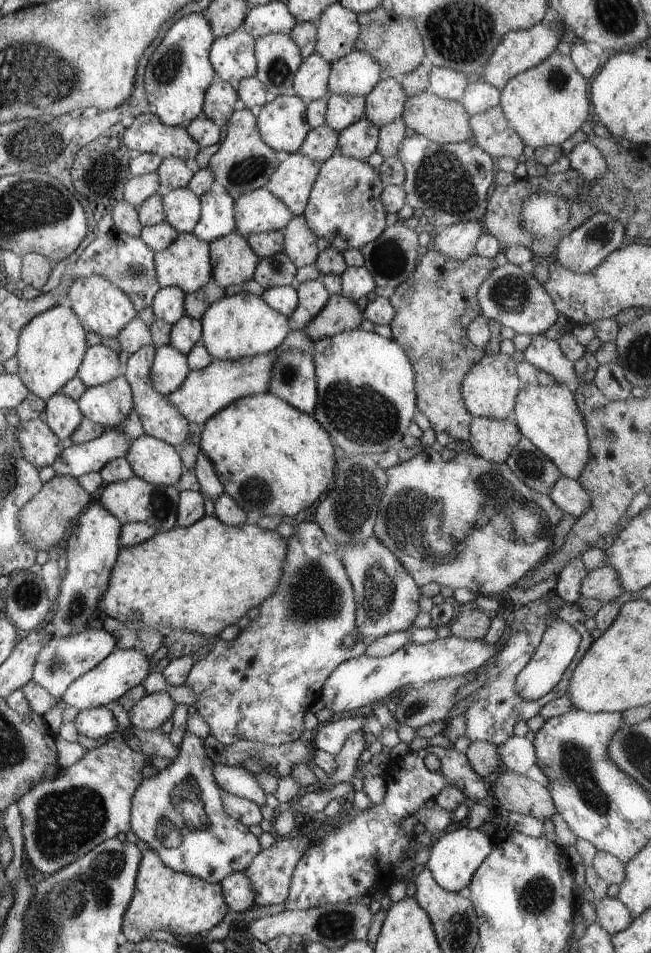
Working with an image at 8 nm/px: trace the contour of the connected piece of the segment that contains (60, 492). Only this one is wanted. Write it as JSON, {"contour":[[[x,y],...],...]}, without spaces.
{"contour":[[[55,475],[51,480],[44,483],[42,488],[35,494],[19,512],[19,525],[23,537],[31,544],[33,549],[48,551],[50,546],[58,544],[64,536],[64,532],[76,521],[92,500],[89,494],[80,484],[76,477],[70,475]]]}

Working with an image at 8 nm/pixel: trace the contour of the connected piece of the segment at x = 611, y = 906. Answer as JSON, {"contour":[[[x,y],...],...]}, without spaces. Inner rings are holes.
{"contour":[[[604,897],[594,903],[598,924],[611,935],[628,928],[634,919],[630,909],[618,898]]]}

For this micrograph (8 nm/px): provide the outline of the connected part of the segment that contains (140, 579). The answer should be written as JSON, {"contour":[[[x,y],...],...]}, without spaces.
{"contour":[[[206,515],[186,528],[176,524],[169,531],[156,533],[136,546],[121,547],[99,609],[130,628],[162,630],[170,626],[218,637],[226,626],[237,624],[250,608],[258,607],[275,593],[283,573],[287,540],[277,530],[261,529],[247,523],[227,526],[214,515]]]}

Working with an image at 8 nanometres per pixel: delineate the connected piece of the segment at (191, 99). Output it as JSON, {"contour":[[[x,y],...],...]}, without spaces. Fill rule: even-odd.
{"contour":[[[190,13],[178,19],[166,32],[146,66],[144,88],[154,113],[166,126],[180,126],[194,120],[203,111],[206,89],[217,76],[209,59],[209,48],[215,41],[210,23],[203,13]]]}

